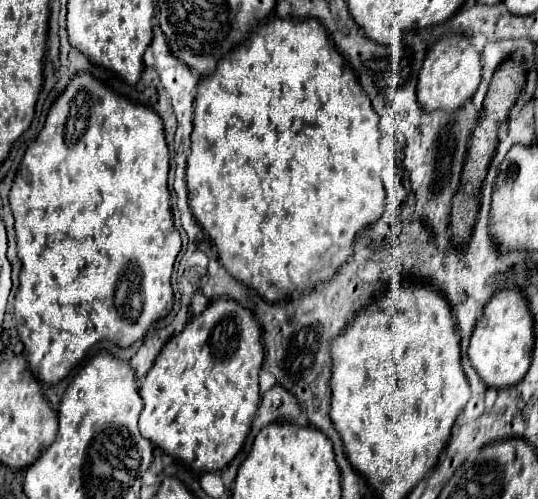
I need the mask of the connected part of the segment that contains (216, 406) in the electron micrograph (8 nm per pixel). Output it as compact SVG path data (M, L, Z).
M232 299L212 301L198 317L194 317L182 333L174 335L160 351L156 363L140 383L144 409L140 415L140 431L164 453L186 461L196 473L224 469L242 449L250 433L252 419L260 405L258 371L264 359L260 341L260 325L250 309Z

